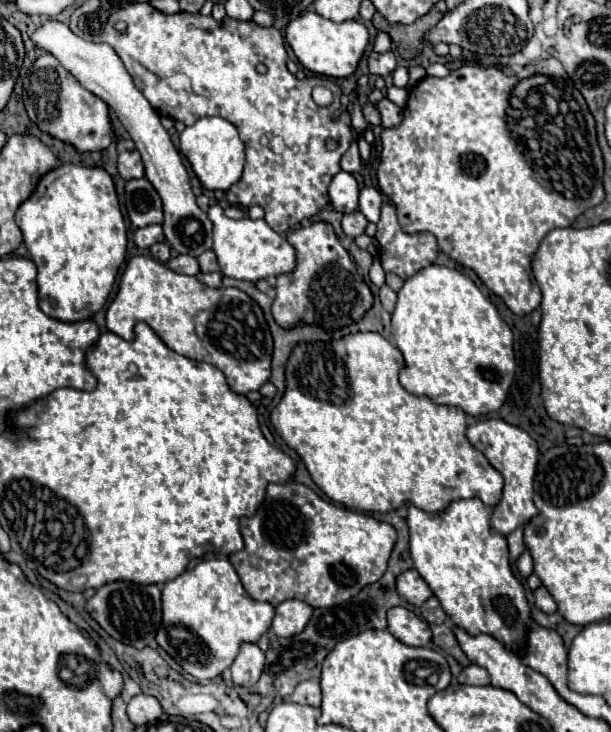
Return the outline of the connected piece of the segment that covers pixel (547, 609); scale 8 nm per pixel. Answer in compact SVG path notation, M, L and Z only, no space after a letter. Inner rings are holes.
M539 587L533 595L535 595L535 605L537 605L543 613L555 613L555 611L557 611L555 599L549 595L549 591L547 591L545 587Z

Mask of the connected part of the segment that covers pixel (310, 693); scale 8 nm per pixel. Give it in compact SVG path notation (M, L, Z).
M301 681L291 697L295 703L319 707L321 705L321 687L317 681Z

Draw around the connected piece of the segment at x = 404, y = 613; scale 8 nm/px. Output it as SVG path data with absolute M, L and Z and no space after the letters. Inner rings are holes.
M391 607L387 611L387 629L411 647L425 647L431 641L429 623L405 607Z

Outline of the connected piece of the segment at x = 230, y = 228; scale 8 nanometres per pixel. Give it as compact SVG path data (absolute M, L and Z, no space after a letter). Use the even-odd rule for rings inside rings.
M211 205L207 211L213 223L213 253L221 267L221 273L233 279L259 281L281 275L281 271L293 271L295 251L285 235L275 233L265 219L229 219L219 205Z

